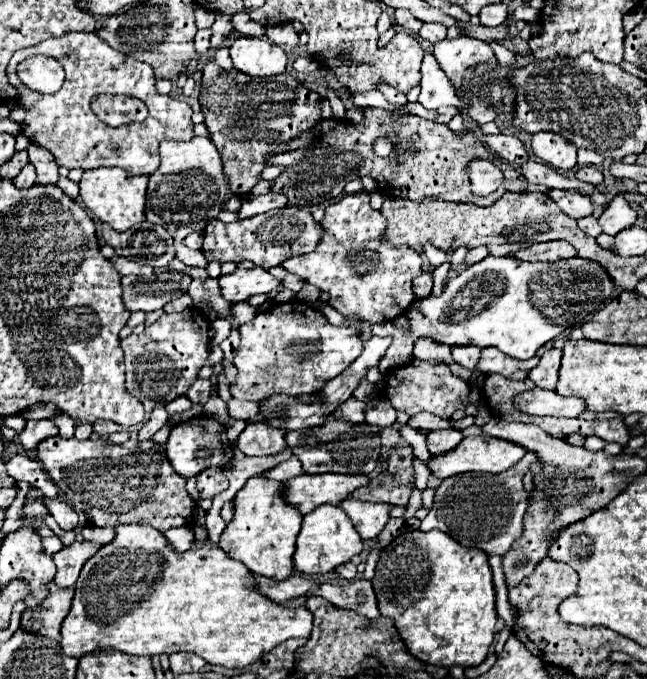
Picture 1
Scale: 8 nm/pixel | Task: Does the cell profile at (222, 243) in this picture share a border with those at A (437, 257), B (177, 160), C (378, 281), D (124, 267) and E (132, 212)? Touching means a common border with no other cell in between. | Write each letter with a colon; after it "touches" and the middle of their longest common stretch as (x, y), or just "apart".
A: apart
B: touches (206, 222)
C: touches (305, 253)
D: apart
E: apart

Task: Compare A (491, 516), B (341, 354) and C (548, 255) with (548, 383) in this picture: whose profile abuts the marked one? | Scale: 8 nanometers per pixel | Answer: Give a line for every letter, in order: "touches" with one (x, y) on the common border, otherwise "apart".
A: apart
B: apart
C: apart

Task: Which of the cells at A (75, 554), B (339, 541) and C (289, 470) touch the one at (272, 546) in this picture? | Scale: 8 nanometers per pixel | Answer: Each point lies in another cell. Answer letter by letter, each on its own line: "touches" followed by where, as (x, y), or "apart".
A: apart
B: touches (294, 545)
C: touches (271, 479)

